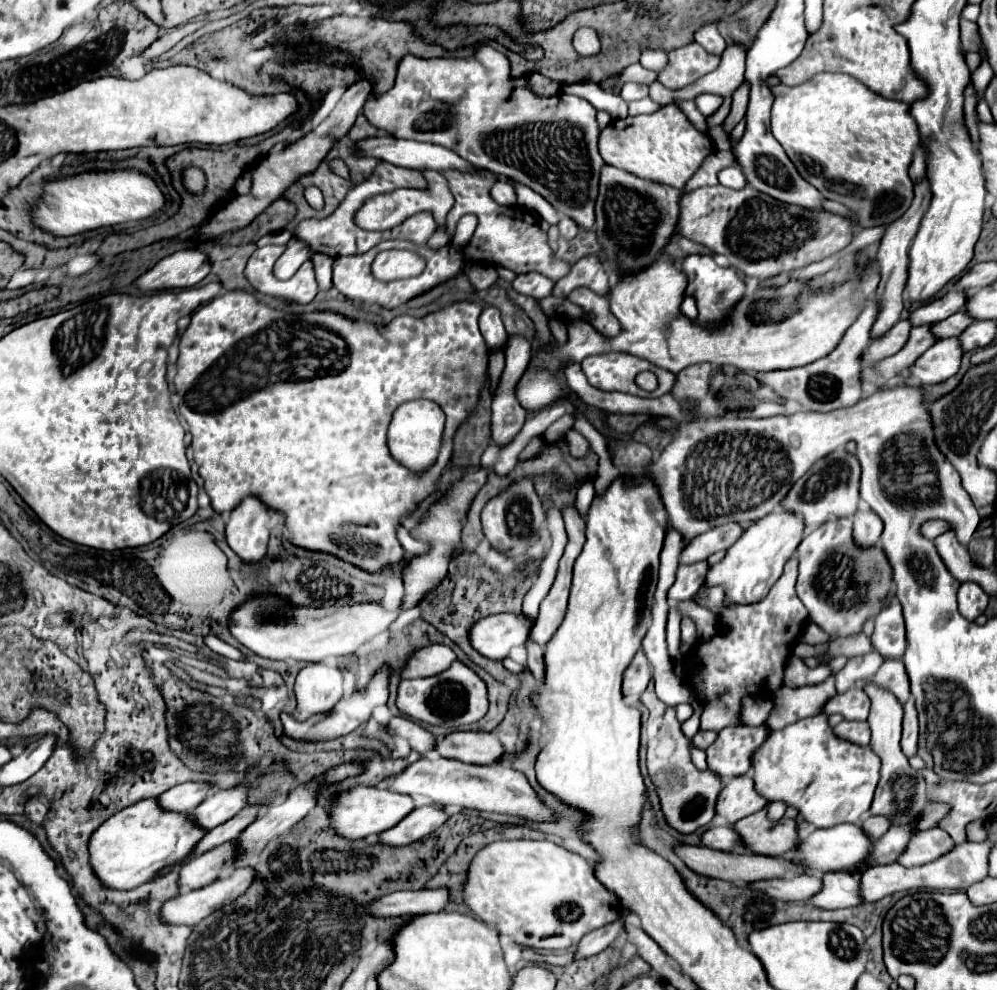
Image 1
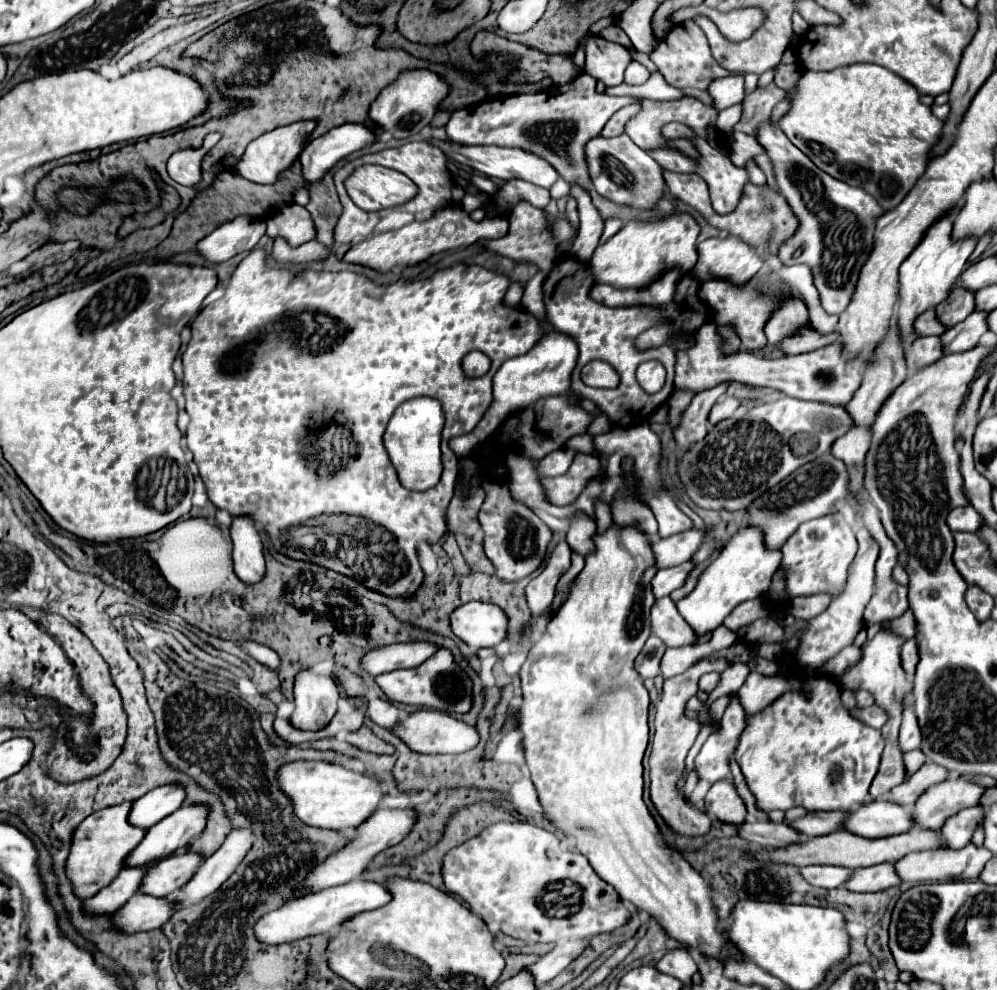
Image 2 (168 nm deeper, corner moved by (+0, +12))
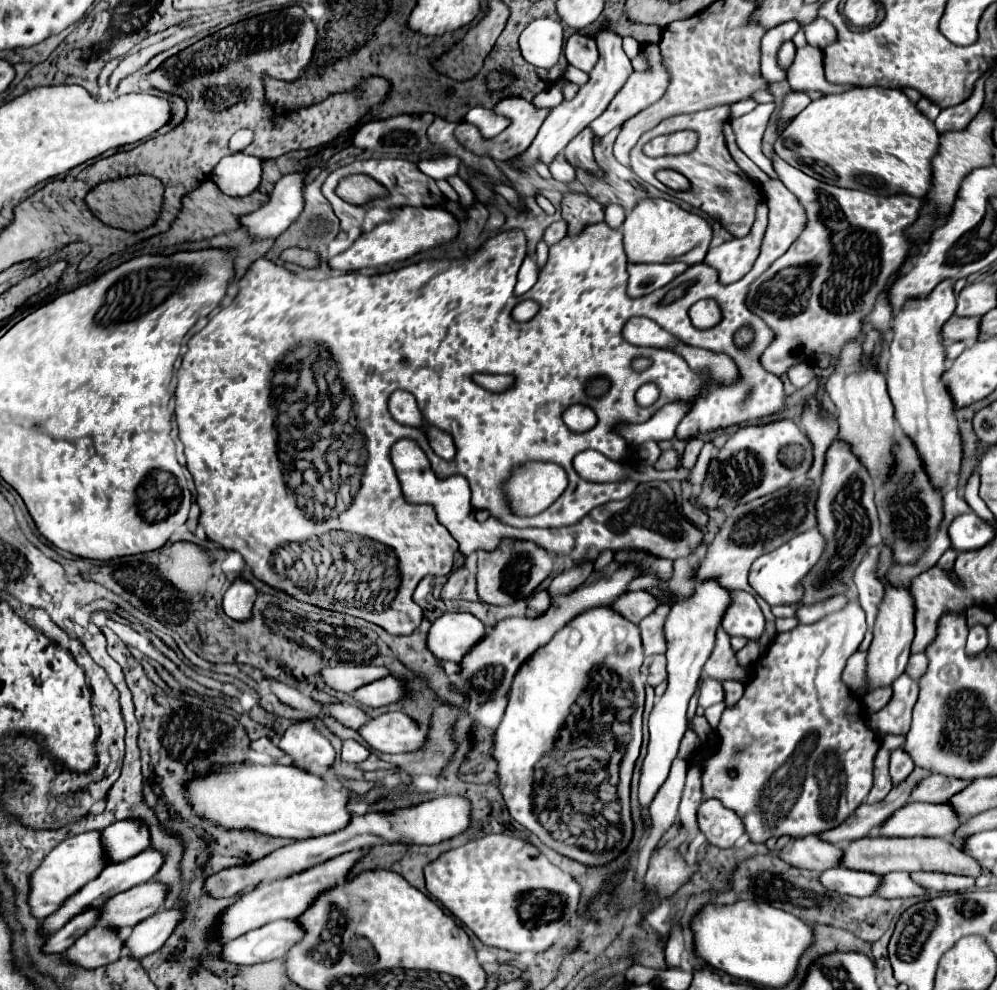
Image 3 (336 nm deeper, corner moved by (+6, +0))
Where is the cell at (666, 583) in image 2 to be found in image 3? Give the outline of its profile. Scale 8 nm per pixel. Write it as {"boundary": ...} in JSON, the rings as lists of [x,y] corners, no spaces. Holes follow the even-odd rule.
{"boundary":[[[627,591],[611,607],[623,613],[633,623],[639,623],[643,617],[653,613],[661,601],[649,591]]]}

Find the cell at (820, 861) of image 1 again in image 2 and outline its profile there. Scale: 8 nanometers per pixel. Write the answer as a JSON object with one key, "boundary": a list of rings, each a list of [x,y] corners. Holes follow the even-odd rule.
{"boundary":[[[871,801],[851,811],[843,827],[869,839],[889,837],[909,831],[913,827],[913,813],[893,801]]]}

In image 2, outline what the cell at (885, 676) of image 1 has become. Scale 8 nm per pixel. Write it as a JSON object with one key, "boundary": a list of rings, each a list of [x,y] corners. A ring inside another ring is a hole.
{"boundary":[[[909,639],[903,647],[901,647],[901,659],[903,659],[903,669],[909,677],[909,681],[913,681],[913,675],[915,675],[915,667],[917,667],[917,661],[919,661],[919,653],[917,653],[917,643],[915,639]]]}

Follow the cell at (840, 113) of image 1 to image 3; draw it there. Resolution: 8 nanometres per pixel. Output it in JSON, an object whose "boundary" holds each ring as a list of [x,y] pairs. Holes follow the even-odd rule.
{"boundary":[[[853,87],[837,95],[823,95],[811,101],[777,137],[775,153],[789,165],[801,169],[813,179],[837,187],[859,189],[881,197],[911,195],[923,197],[931,187],[931,159],[937,153],[939,133],[923,113],[907,99],[901,89]]]}

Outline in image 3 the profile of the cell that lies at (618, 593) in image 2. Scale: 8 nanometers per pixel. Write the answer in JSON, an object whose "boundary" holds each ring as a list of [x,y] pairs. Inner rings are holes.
{"boundary":[[[613,607],[587,609],[579,613],[579,617],[571,619],[563,629],[559,629],[553,639],[543,645],[543,649],[537,649],[531,659],[525,661],[523,669],[513,679],[509,705],[501,725],[497,727],[493,757],[499,761],[499,789],[509,813],[515,821],[535,833],[543,843],[547,843],[545,835],[551,833],[551,837],[555,837],[555,841],[559,841],[559,845],[567,849],[563,856],[588,867],[602,866],[616,859],[625,851],[633,837],[633,821],[629,811],[631,777],[643,743],[645,701],[645,685],[639,677],[641,663],[643,645],[639,637],[639,627],[619,615]],[[545,753],[547,757],[543,757]],[[619,753],[623,753],[621,763]],[[541,757],[543,761],[539,761]],[[537,763],[539,769],[535,769]],[[609,763],[615,763],[615,767],[611,767]],[[581,765],[589,765],[593,769],[593,775],[583,775]],[[599,765],[603,765],[603,773],[599,771]],[[539,821],[543,821],[543,827]]]}

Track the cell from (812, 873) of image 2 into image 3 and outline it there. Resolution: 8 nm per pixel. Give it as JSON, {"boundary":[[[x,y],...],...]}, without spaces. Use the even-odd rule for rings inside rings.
{"boundary":[[[833,867],[827,869],[819,875],[819,883],[827,891],[835,891],[841,895],[853,895],[853,897],[865,897],[865,895],[875,895],[877,885],[881,877],[865,871],[851,871],[845,867]]]}

